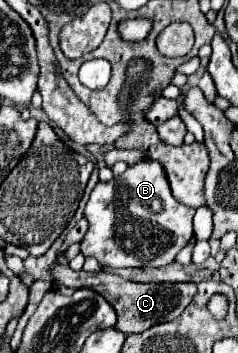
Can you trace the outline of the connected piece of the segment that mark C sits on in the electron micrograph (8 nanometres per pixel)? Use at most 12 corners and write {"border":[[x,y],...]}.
{"border":[[52,267],[54,283],[100,293],[124,335],[174,321],[196,283],[134,283]]}

